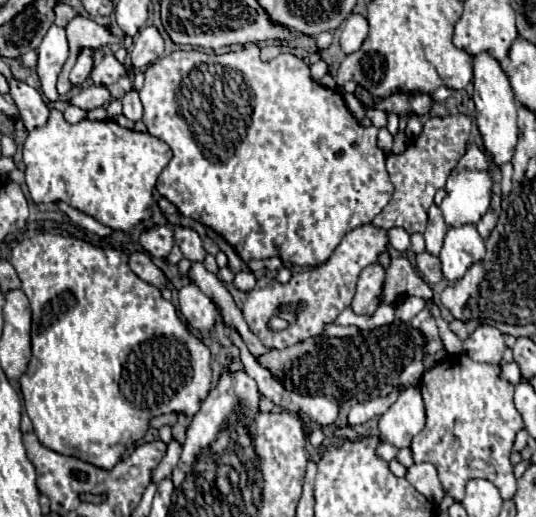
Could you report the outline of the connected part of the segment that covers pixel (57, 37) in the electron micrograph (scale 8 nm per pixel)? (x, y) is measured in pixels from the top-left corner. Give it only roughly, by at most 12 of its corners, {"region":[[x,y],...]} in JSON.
{"region":[[53,24],[37,49],[37,76],[51,102],[68,55],[65,28]]}

